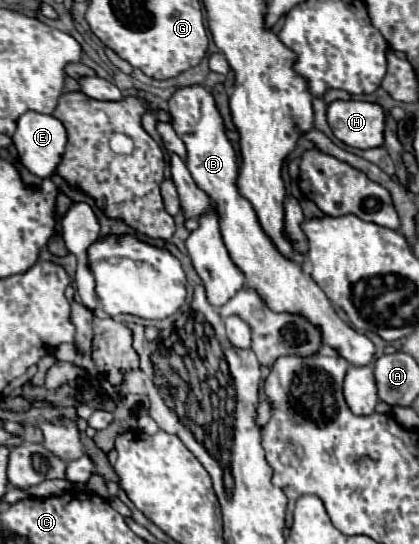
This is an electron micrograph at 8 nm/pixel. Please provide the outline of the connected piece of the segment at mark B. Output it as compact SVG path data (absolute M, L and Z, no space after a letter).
M202 85L182 87L178 89L172 99L168 101L170 115L172 115L172 127L178 133L178 137L184 141L188 149L186 165L192 175L192 179L210 195L214 211L218 211L220 231L222 239L226 243L226 249L232 257L232 261L242 269L242 273L248 279L248 285L260 293L260 297L266 301L266 305L280 313L300 313L306 315L316 327L320 327L324 343L334 347L340 357L350 361L352 365L368 365L374 355L372 341L354 331L350 325L346 325L334 311L332 303L324 295L324 291L312 281L312 277L302 271L300 265L292 263L290 259L282 257L274 243L268 239L268 235L262 231L258 217L252 209L252 205L238 193L236 189L236 175L238 175L238 159L236 151L230 145L226 137L226 129L222 123L222 117L216 109L212 93Z

